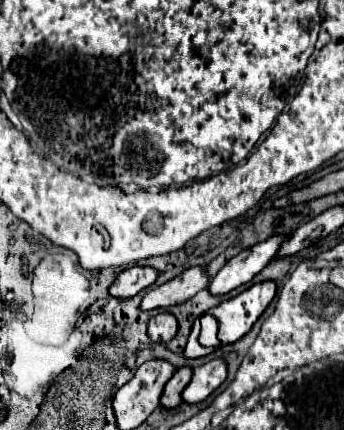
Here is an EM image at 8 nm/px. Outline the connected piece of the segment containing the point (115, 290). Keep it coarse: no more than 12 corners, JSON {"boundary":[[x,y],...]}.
{"boundary":[[152,266],[126,268],[110,286],[116,298],[132,298],[160,272]]}

